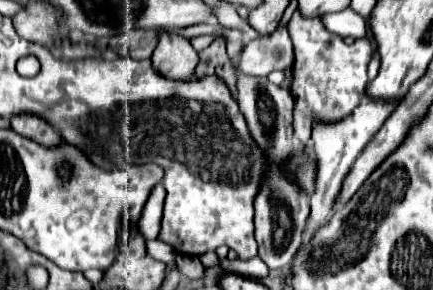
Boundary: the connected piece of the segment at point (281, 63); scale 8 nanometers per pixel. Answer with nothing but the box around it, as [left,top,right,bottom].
[239,30,293,76]

